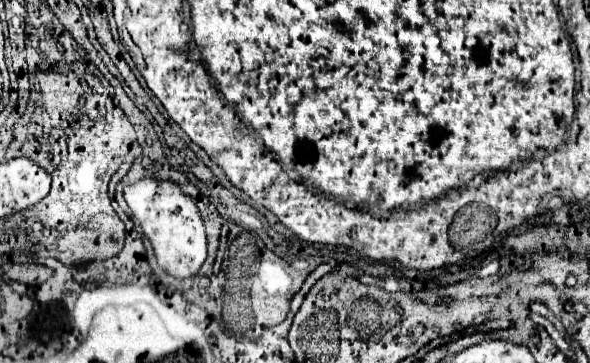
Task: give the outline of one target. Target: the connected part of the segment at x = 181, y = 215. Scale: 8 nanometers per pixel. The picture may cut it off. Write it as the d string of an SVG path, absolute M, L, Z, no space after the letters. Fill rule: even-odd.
M144 178L124 190L124 198L140 222L142 232L148 236L158 266L176 280L188 280L198 274L206 260L206 234L198 208L192 198L186 196L178 184Z

